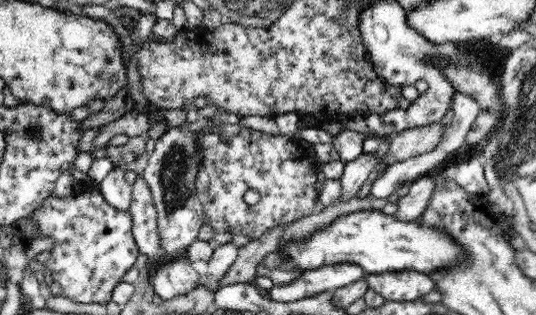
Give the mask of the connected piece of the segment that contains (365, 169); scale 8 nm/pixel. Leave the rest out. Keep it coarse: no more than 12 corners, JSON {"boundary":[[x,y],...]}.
{"boundary":[[375,154],[344,163],[340,176],[342,202],[358,198],[372,174]]}

